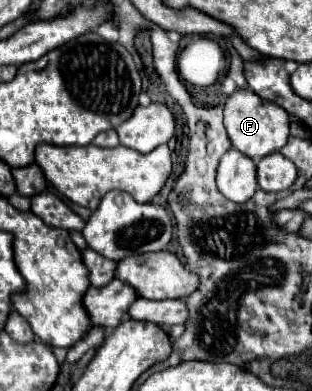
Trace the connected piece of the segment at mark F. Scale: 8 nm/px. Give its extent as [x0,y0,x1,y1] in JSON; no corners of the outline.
[225,88,289,162]

